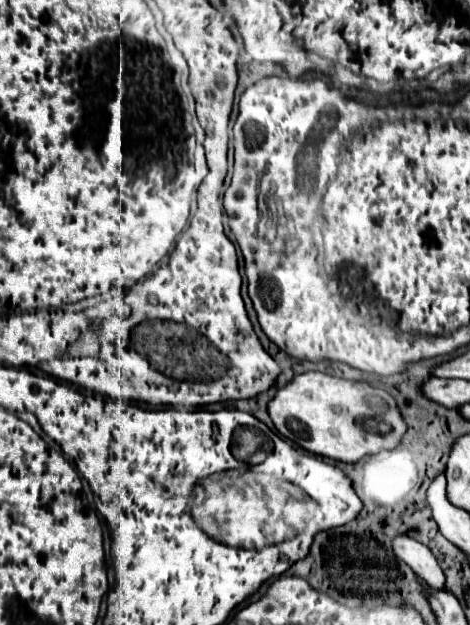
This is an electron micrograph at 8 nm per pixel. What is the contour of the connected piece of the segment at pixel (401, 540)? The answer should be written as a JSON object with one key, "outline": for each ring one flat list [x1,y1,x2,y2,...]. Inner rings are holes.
{"outline":[[397,534,391,540,391,546,395,556,401,558,407,566,411,566,411,570,419,574,429,586,445,588,445,574,439,568,431,550,427,550,427,546,423,546,421,542,417,542,407,534]]}

